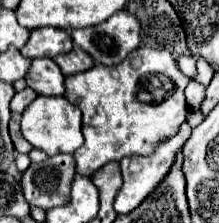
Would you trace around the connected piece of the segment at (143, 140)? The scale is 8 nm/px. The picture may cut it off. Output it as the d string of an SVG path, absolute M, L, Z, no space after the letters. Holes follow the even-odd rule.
M139 46L133 50L123 62L117 66L93 66L87 72L79 72L75 76L65 78L65 98L77 104L83 112L83 136L85 144L73 154L77 168L75 172L81 176L91 176L103 164L111 160L121 160L123 156L135 154L151 154L155 144L161 138L173 136L177 128L185 122L184 90L190 79L176 65L173 54L157 52L155 48ZM147 76L167 76L175 82L173 98L165 98L159 104L141 102L137 98L137 90L141 80Z

